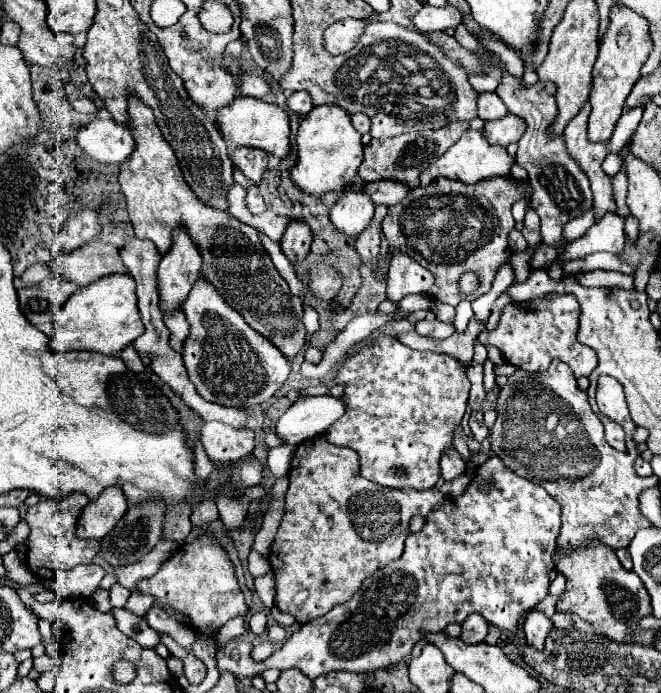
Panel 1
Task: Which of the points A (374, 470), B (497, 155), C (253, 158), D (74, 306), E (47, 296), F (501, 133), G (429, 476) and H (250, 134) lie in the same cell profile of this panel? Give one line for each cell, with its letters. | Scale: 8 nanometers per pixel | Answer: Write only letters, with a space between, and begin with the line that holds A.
A G
B
C
D
E
F
H

